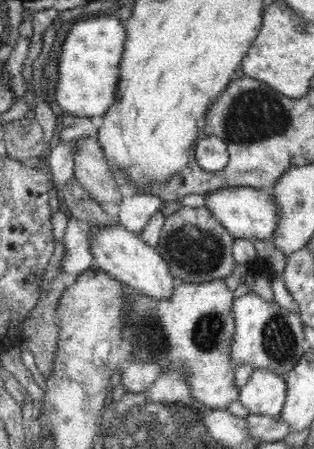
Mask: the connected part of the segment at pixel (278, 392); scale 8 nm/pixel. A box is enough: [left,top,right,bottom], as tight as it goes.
[239,369,286,419]

